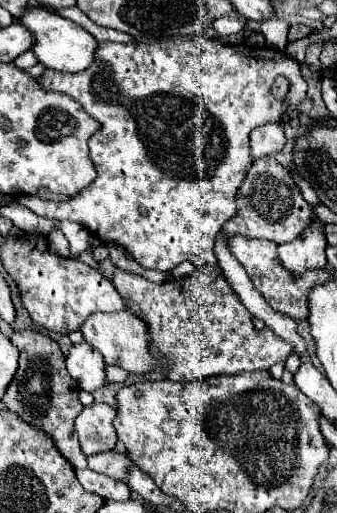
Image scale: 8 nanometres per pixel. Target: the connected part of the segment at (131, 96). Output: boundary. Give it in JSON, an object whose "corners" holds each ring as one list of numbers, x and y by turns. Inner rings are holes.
{"corners":[[192,37,192,39,170,39,170,41,154,41,154,43,100,43,98,51,96,51,96,61,92,67,88,67,86,71,80,73,60,73,60,71,44,71,44,75,38,79,48,91,58,91,58,93,66,93,70,97,74,97,84,111,94,117,100,123,100,129,90,137,88,145,90,145,90,159,96,167,96,179,82,189,80,195,74,195,66,201,46,201,40,197,20,197,18,203,22,203,24,207,32,209,36,215,46,217,46,219,54,219,54,221,76,221,84,227,88,227,102,243,110,243,110,245,118,245,122,249,126,249,136,263,140,263,144,269,156,269,156,271,172,271,176,265,180,265,182,261,192,261,192,265,196,269,202,267,210,267,216,265,218,259,214,257,214,235,224,227,224,223,234,217,236,213,236,193,252,165,252,157,250,157,250,131,264,125,264,123,278,123,282,113,288,109,288,105,298,105,306,99,306,79,300,73,300,65,296,61,292,61,284,51,278,49,270,49,270,47,252,47,252,45,228,45,228,43,220,43,214,41,210,37],[284,75,290,81,290,93,286,103,278,101,270,87,274,83,276,77]]}

